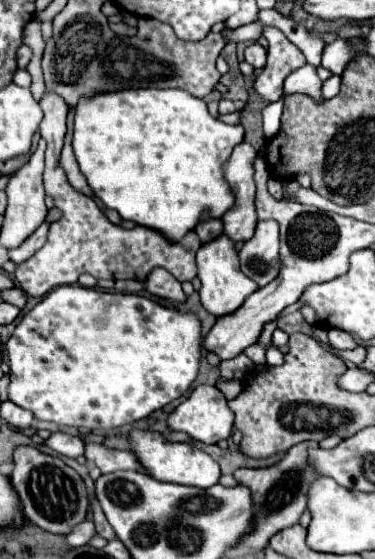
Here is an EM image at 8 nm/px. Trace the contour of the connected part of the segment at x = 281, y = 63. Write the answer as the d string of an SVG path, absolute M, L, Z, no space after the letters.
M265 27L265 39L269 41L267 65L261 75L255 79L257 93L267 101L277 101L283 93L283 81L289 73L303 67L305 55L297 45L293 45L279 29Z

